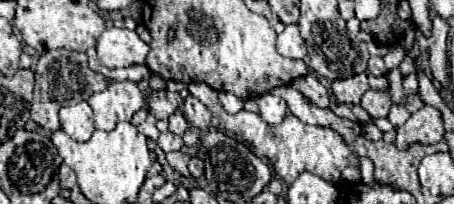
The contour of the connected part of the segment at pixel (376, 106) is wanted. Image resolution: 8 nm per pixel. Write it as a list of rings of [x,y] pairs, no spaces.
[[[367,91],[361,99],[361,107],[371,115],[371,119],[387,117],[391,109],[391,97],[387,91]]]

